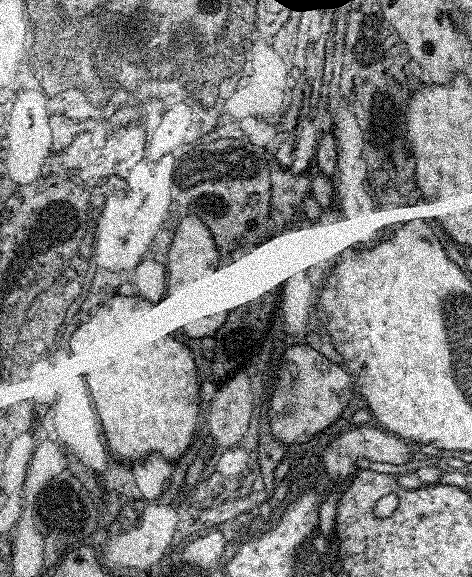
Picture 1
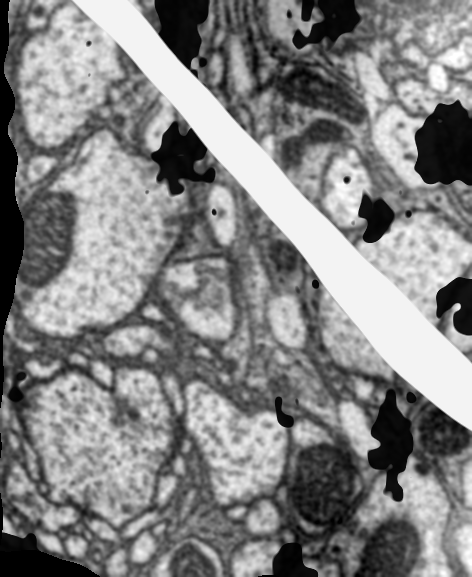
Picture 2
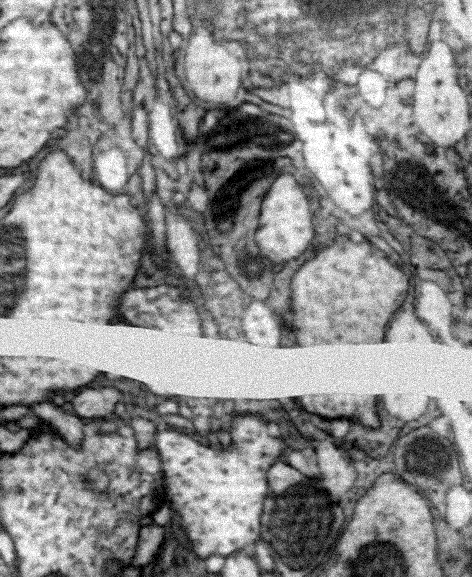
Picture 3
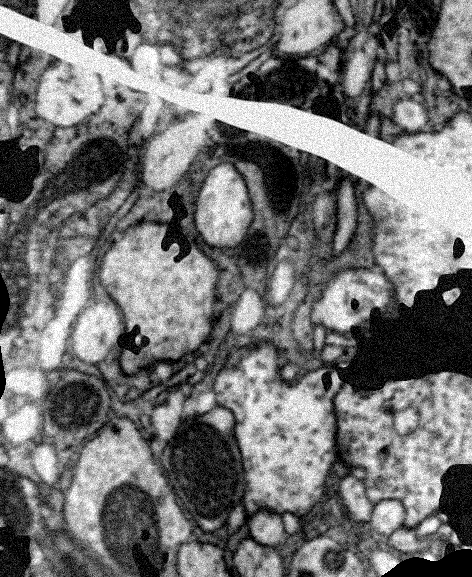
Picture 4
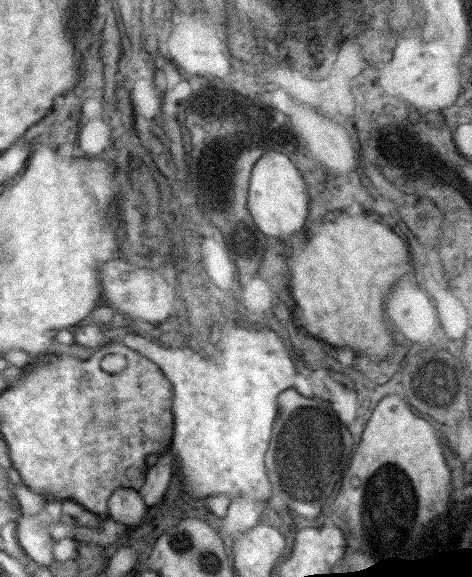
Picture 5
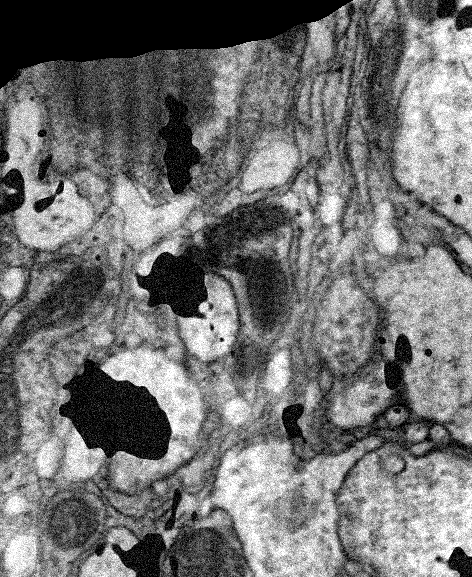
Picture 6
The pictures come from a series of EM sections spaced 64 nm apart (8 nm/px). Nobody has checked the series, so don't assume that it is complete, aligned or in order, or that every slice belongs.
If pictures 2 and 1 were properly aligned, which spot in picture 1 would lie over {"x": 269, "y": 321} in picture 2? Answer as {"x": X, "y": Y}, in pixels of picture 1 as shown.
{"x": 246, "y": 419}

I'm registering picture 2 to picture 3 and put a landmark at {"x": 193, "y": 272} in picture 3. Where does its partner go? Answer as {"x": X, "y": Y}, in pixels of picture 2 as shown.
{"x": 228, "y": 249}

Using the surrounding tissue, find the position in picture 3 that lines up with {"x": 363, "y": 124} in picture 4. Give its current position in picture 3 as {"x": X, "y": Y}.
{"x": 155, "y": 189}

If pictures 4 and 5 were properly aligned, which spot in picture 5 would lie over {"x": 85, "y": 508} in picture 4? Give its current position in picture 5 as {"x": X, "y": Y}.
{"x": 431, "y": 488}

